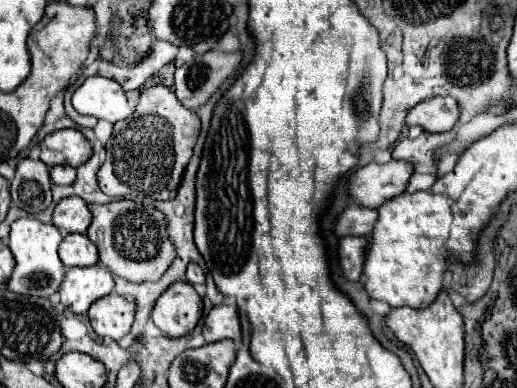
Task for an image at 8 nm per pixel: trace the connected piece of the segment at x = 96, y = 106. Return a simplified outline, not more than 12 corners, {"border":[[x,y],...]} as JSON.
{"border":[[87,77],[73,107],[117,123],[133,115],[123,87]]}

